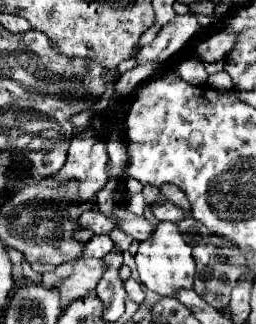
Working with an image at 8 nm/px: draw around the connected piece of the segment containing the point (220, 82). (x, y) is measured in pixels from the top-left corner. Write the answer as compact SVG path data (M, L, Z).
M219 72L219 74L209 76L207 86L211 86L213 90L217 90L217 92L221 92L221 94L223 94L223 92L229 92L229 90L231 90L233 82L231 82L231 78L229 78L229 74L227 74L227 72Z

